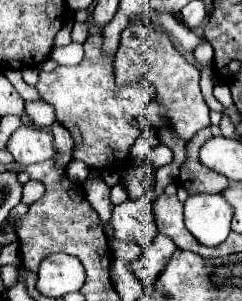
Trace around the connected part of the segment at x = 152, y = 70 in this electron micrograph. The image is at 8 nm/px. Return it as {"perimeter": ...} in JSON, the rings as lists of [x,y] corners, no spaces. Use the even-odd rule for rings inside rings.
{"perimeter":[[[132,24],[122,32],[120,48],[116,54],[116,84],[130,84],[140,80],[142,76],[148,76],[156,86],[156,100],[168,108],[168,120],[170,126],[178,132],[180,138],[190,140],[200,128],[206,128],[210,124],[208,112],[202,94],[200,94],[200,72],[190,66],[172,46],[166,34],[156,32],[148,28],[146,24]]]}

